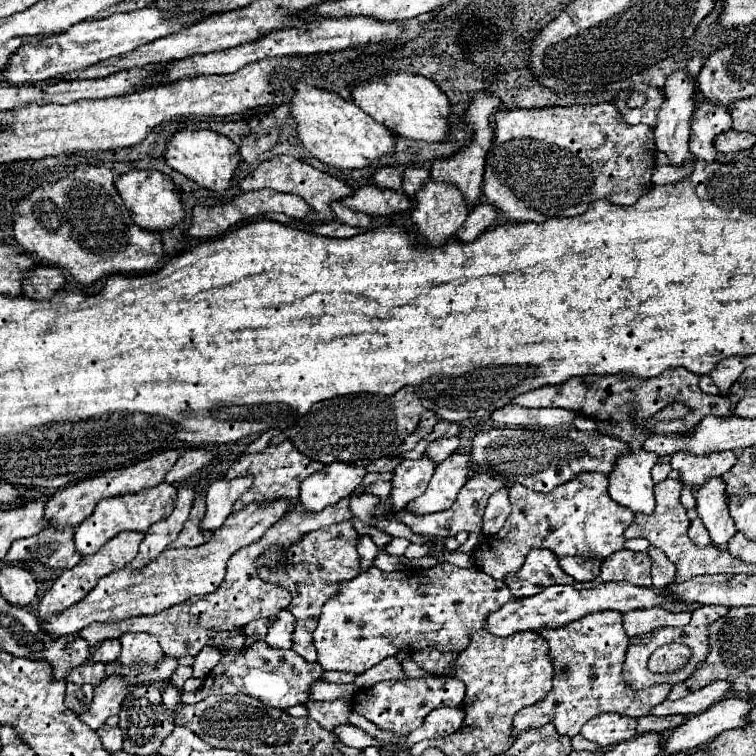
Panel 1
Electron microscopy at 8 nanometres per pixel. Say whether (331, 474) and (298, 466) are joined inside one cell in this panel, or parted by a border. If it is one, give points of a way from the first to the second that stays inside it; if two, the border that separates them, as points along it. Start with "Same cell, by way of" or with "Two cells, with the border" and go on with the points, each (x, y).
Two cells, with the border (299, 502), (301, 484), (312, 473), (317, 473), (318, 471), (321, 471), (325, 466)

